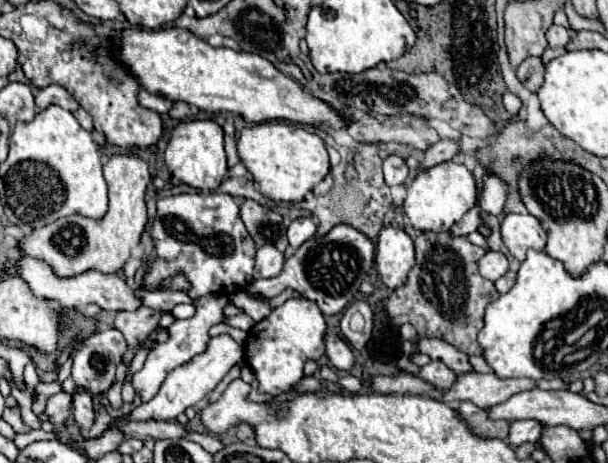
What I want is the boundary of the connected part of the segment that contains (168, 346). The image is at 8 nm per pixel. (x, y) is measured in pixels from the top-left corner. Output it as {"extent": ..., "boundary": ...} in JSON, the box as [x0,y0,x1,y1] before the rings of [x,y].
{"extent":[133,294,227,402],"boundary":[[[209,294],[209,296],[201,296],[201,298],[195,298],[193,300],[193,306],[195,306],[195,316],[184,320],[176,320],[169,328],[169,340],[163,342],[163,344],[157,344],[151,354],[147,356],[145,360],[145,366],[141,372],[137,372],[133,376],[133,386],[137,390],[137,394],[141,396],[141,402],[149,402],[159,386],[163,384],[165,376],[177,368],[179,364],[185,364],[187,360],[191,360],[193,356],[197,356],[199,352],[203,352],[203,348],[207,348],[207,340],[209,340],[209,310],[215,312],[215,306],[217,302],[227,302],[225,296],[219,296],[219,294]]]}

